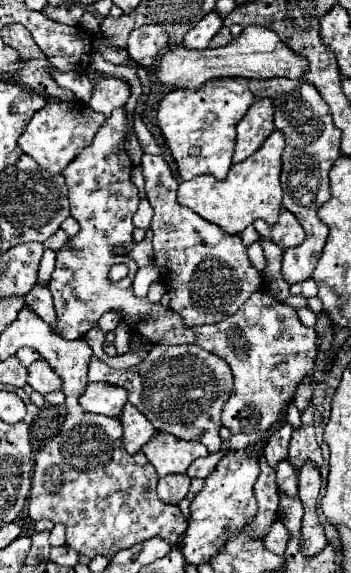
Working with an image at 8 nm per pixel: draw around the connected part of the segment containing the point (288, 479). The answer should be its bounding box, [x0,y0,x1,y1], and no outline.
[277,460,297,496]

